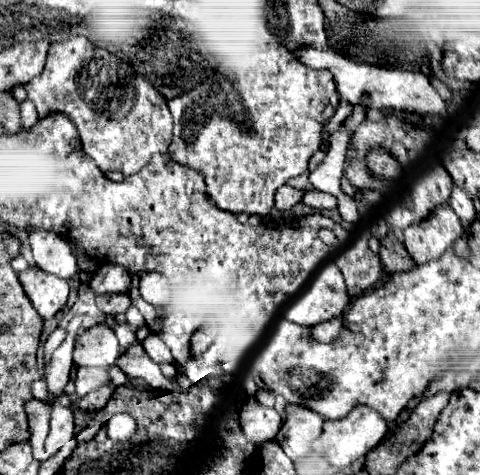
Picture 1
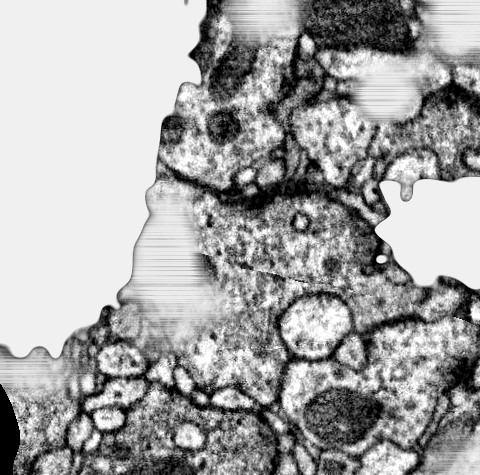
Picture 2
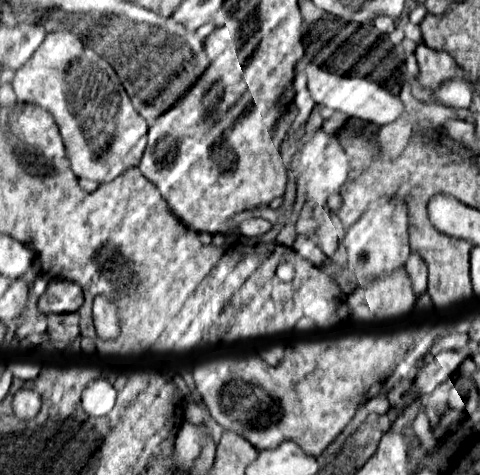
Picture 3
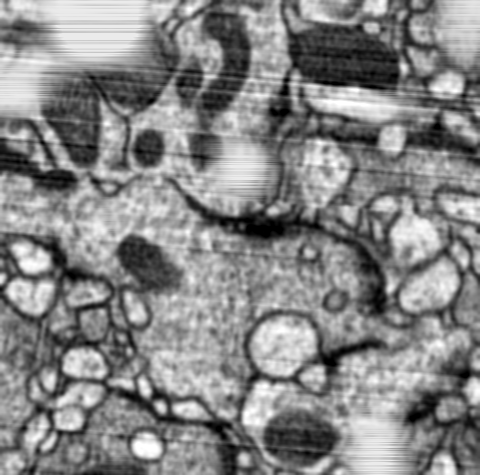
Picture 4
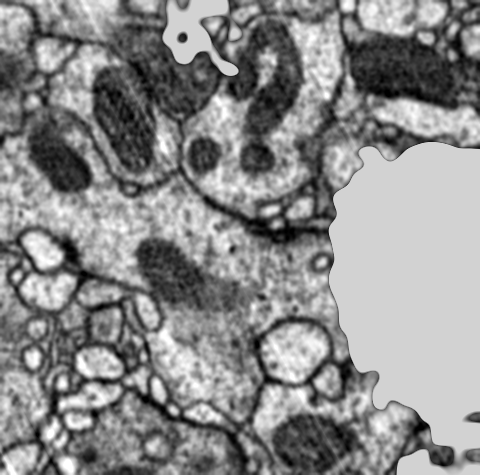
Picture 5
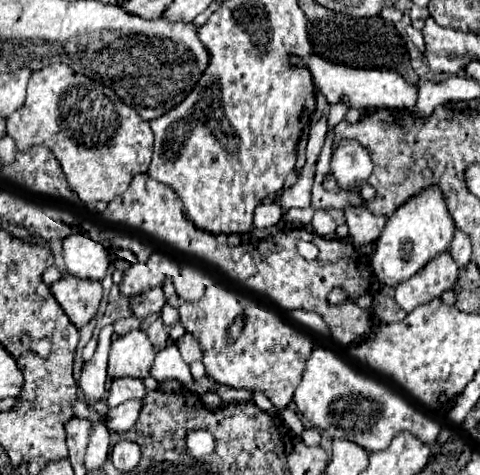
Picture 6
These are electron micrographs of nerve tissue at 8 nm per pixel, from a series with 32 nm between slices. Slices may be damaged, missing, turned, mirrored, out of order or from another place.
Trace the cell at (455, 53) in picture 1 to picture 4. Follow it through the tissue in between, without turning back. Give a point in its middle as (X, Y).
(425, 61)

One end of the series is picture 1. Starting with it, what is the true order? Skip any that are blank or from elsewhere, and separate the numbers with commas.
1, 6, 3, 4, 2, 5

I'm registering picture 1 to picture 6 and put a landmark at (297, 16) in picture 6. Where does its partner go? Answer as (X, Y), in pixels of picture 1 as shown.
(317, 15)

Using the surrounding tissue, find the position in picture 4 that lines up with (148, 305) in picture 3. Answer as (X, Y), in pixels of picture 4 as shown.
(177, 290)

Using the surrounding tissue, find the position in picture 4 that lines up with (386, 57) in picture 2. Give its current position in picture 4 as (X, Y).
(374, 96)

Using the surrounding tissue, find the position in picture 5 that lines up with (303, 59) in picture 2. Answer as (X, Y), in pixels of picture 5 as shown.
(344, 99)

